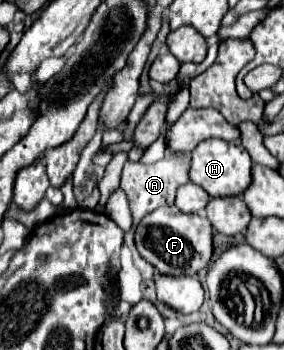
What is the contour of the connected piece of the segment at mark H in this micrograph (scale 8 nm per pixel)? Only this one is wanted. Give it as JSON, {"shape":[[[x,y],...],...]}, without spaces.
{"shape":[[[209,138],[207,142],[199,142],[191,152],[191,168],[189,178],[193,184],[201,186],[211,198],[215,196],[239,196],[251,184],[251,158],[241,144],[225,142],[219,138]]]}

